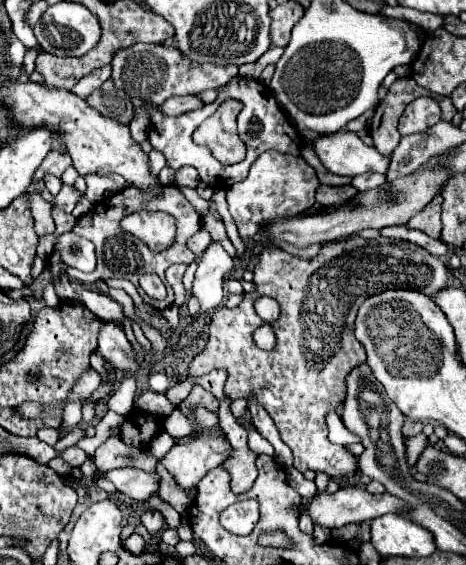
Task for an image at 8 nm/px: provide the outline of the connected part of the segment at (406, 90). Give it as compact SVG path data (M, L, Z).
M396 78L396 82L388 88L386 98L378 104L370 122L370 136L374 140L374 148L380 150L380 154L392 156L394 148L400 142L398 118L404 112L406 104L418 96L432 96L432 93L418 86L412 78Z

